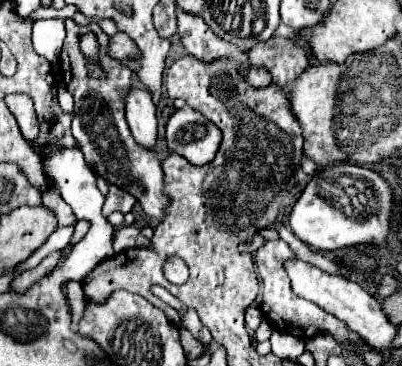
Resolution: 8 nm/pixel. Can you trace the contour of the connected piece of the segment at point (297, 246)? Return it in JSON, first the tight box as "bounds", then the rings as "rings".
{"bounds":[274,222,342,276],"rings":[[[281,222],[280,225],[280,223],[277,223],[274,228],[278,232],[280,238],[289,245],[299,260],[308,262],[327,273],[335,273],[342,276],[337,264],[318,253],[318,251],[311,250],[297,236],[295,236],[286,224]]]}

